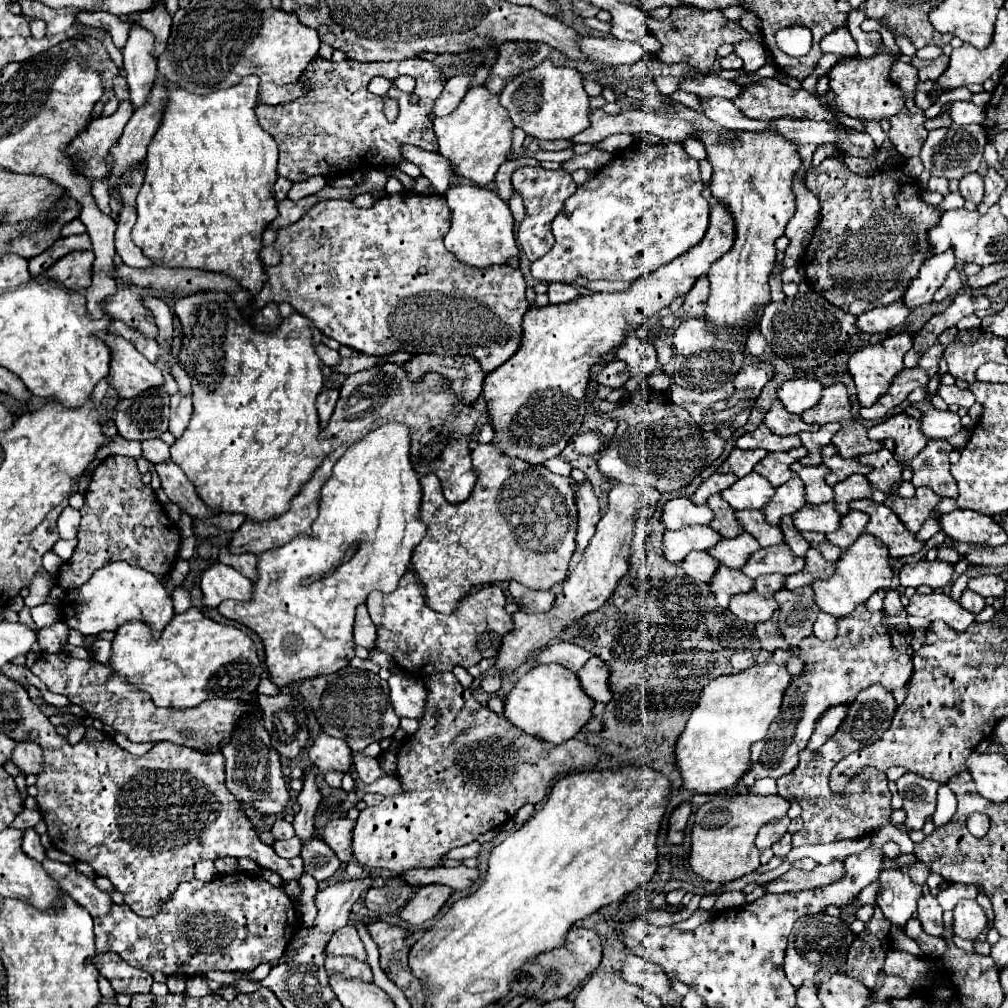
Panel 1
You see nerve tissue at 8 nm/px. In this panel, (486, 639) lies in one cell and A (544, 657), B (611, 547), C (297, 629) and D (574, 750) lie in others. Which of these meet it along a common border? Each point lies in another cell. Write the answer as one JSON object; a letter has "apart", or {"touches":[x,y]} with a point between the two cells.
{"A":"apart","B":{"touches":[503,635]},"C":{"touches":[383,591]},"D":{"touches":[437,673]}}

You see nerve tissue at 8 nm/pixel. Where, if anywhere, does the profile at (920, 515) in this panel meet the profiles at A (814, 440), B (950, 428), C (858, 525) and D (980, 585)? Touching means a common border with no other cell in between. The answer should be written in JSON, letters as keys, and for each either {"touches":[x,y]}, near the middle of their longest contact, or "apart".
{"A":"apart","B":"apart","C":"apart","D":"apart"}

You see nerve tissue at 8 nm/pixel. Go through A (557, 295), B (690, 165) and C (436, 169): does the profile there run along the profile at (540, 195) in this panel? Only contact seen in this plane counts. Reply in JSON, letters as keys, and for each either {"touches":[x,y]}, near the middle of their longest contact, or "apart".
{"A":"apart","B":{"touches":[552,222]},"C":"apart"}

